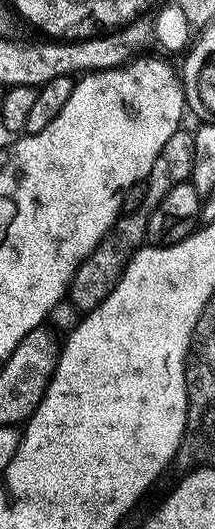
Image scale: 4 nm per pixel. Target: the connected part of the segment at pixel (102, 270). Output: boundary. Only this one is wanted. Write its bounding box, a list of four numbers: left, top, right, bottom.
[69,128,193,312]

